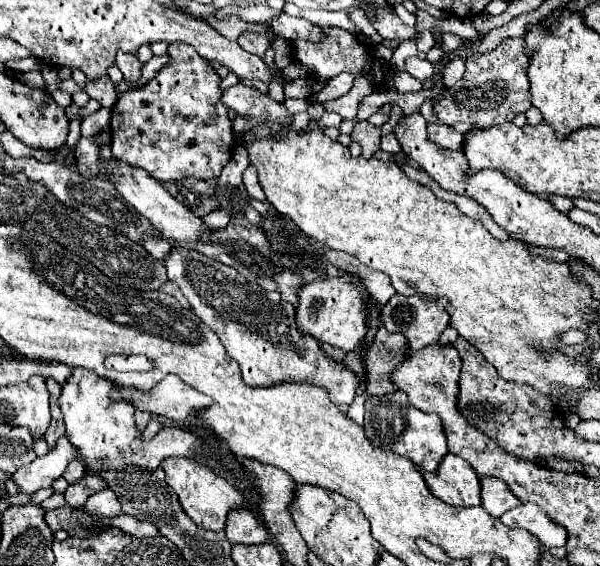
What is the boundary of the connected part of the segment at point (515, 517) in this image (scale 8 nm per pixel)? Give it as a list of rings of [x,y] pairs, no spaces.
[[[523,503],[521,507],[515,507],[507,513],[503,513],[501,521],[507,527],[527,529],[547,549],[565,547],[565,543],[567,543],[567,531],[563,527],[559,527],[557,523],[553,523],[539,507],[535,507],[531,503]]]

